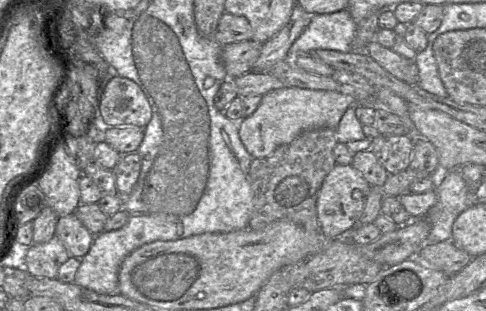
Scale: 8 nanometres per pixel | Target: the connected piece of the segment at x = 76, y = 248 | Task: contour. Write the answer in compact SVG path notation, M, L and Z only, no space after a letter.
M74 214L59 217L55 236L65 246L70 257L78 259L82 259L88 253L94 240L94 236Z

